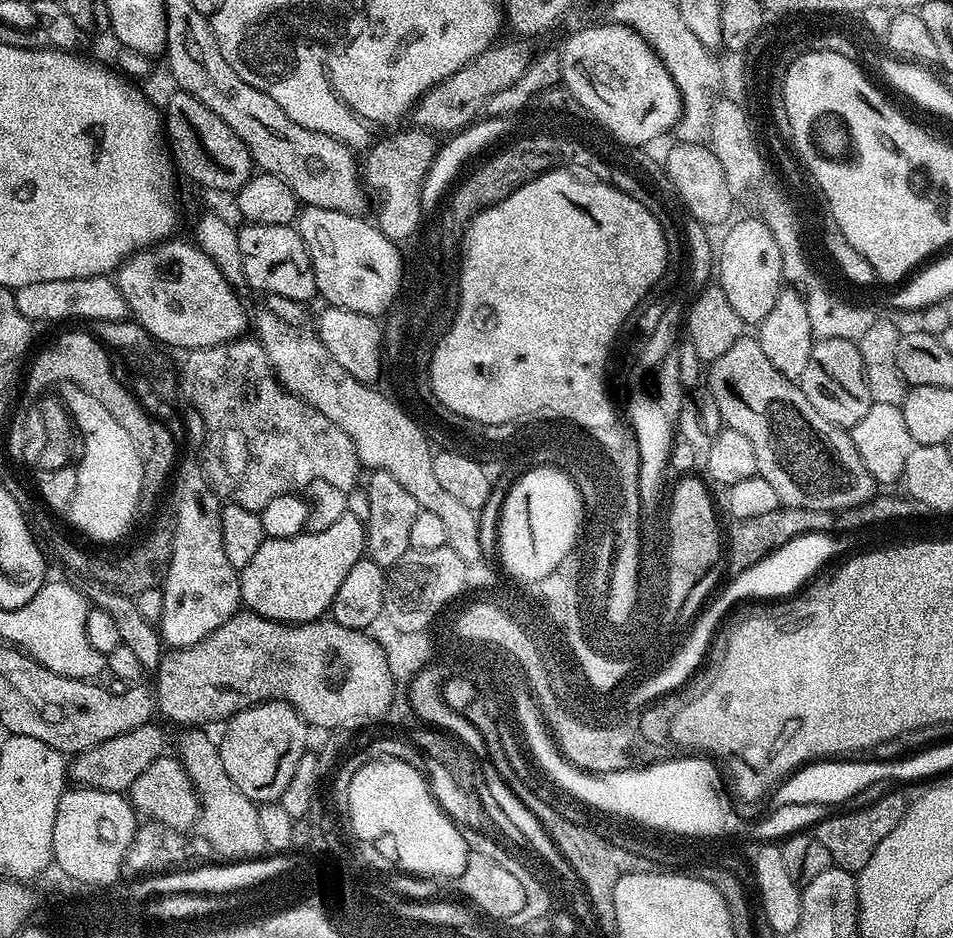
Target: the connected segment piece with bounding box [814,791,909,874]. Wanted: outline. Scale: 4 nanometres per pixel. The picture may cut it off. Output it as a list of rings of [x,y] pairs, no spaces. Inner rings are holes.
[[[885,791],[871,803],[853,807],[853,812],[840,810],[837,811],[840,812],[837,816],[825,815],[816,825],[814,834],[818,842],[826,846],[835,867],[858,874],[866,866],[866,862],[870,862],[870,854],[878,850],[878,842],[882,842],[882,838],[886,838],[886,834],[890,834],[890,830],[894,830],[898,822],[902,822],[908,806],[909,801],[904,800],[902,793]]]

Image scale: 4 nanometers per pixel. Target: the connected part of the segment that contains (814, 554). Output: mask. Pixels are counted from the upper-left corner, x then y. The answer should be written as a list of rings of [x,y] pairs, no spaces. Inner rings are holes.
[[[815,532],[814,534],[800,535],[788,542],[773,554],[762,558],[742,574],[733,577],[730,583],[710,604],[701,611],[705,616],[712,616],[722,622],[730,608],[748,598],[780,598],[789,597],[797,593],[822,567],[831,556],[842,553],[846,544],[840,536],[833,536],[829,533]]]

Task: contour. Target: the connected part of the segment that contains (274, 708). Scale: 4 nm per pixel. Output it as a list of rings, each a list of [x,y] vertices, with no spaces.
[[[266,700],[262,704],[251,704],[250,707],[243,708],[227,721],[225,728],[228,729],[225,730],[224,737],[219,737],[218,747],[222,754],[222,766],[226,766],[226,774],[230,774],[230,782],[234,782],[234,786],[238,786],[238,790],[242,790],[242,794],[246,794],[246,798],[257,805],[279,801],[282,790],[286,790],[290,778],[294,778],[294,769],[304,757],[310,735],[309,725],[283,700]]]

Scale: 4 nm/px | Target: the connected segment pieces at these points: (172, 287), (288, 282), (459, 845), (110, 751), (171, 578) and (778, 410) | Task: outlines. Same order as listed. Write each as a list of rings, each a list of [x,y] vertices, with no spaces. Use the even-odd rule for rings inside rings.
[[[169,238],[157,242],[150,248],[142,248],[128,257],[120,265],[114,279],[128,304],[131,319],[139,323],[161,345],[169,344],[172,348],[209,348],[239,340],[250,328],[250,312],[240,301],[237,289],[218,270],[218,266],[195,243]]]
[[[245,223],[236,233],[238,250],[242,250],[242,270],[247,287],[257,288],[268,296],[282,294],[305,302],[317,295],[316,279],[308,248],[292,224]]]
[[[373,759],[364,763],[356,774],[347,779],[351,788],[349,821],[356,821],[356,836],[362,842],[366,842],[369,849],[388,866],[396,867],[400,874],[433,878],[443,878],[442,876],[459,878],[462,870],[466,870],[470,853],[461,832],[462,828],[440,808],[421,769],[398,759]]]
[[[149,722],[138,726],[133,732],[110,738],[85,752],[75,753],[70,760],[70,776],[77,785],[85,788],[124,794],[131,789],[134,778],[138,778],[138,774],[142,774],[142,770],[146,770],[150,762],[165,755],[165,752],[163,730],[156,722]]]
[[[199,463],[179,465],[171,489],[176,503],[176,524],[172,528],[172,557],[162,581],[162,618],[158,625],[160,639],[169,649],[194,646],[218,626],[241,611],[238,569],[230,566],[226,546],[222,546],[221,497],[206,479]]]
[[[744,334],[734,342],[726,354],[709,363],[706,368],[706,380],[711,399],[716,401],[721,421],[727,427],[738,430],[754,446],[754,458],[758,458],[757,473],[774,486],[781,505],[785,508],[801,508],[802,510],[842,510],[865,504],[877,495],[876,479],[866,470],[866,462],[862,462],[862,454],[854,446],[851,435],[836,424],[826,422],[814,406],[806,399],[799,383],[783,376],[774,366],[770,366],[770,358],[762,354],[762,346],[755,335]]]

